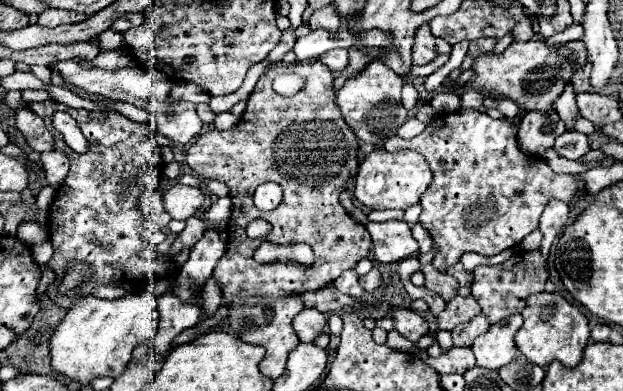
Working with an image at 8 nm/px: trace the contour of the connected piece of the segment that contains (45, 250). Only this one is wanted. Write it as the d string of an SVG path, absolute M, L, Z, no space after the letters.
M50 240L43 242L41 245L35 245L32 247L32 253L38 264L47 264L53 256L53 248Z

